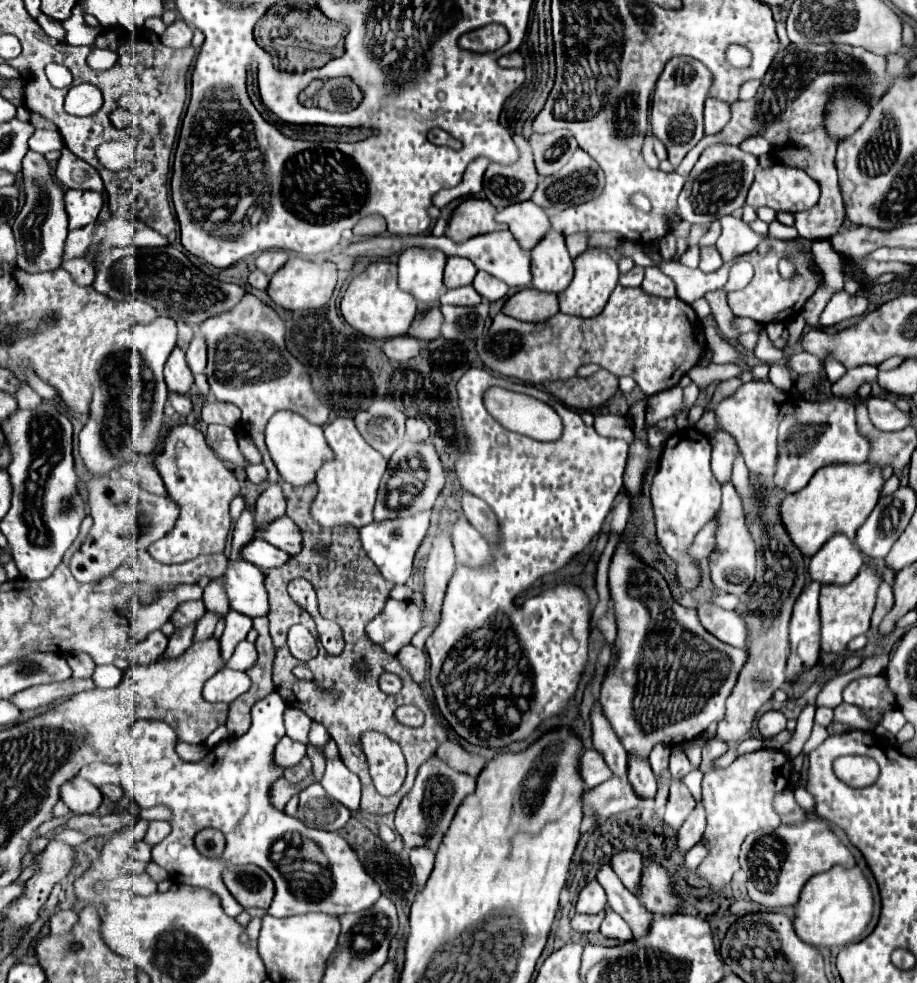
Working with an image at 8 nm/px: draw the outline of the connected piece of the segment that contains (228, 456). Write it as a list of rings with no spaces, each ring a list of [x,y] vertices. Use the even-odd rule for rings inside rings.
[[[212,424],[208,426],[208,444],[226,462],[232,462],[234,466],[246,466],[246,462],[240,458],[240,450],[236,444],[236,434],[232,428]]]

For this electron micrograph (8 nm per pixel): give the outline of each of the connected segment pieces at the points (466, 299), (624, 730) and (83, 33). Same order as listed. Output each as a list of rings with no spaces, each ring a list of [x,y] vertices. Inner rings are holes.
[[[460,286],[450,288],[440,296],[442,304],[454,304],[454,306],[476,306],[480,304],[480,294],[474,290],[474,286]]]
[[[630,540],[620,544],[610,564],[610,596],[616,604],[618,624],[618,664],[606,674],[600,694],[602,712],[608,718],[618,740],[626,746],[628,754],[648,760],[656,744],[680,744],[700,736],[712,722],[724,720],[726,698],[736,686],[740,668],[748,662],[748,652],[728,646],[700,624],[696,610],[682,608],[670,594],[664,576],[644,564],[632,550]]]
[[[80,6],[74,8],[74,14],[62,24],[64,26],[64,42],[82,46],[82,44],[94,44],[94,38],[100,34],[100,28],[90,28],[84,22],[84,16],[80,12]]]

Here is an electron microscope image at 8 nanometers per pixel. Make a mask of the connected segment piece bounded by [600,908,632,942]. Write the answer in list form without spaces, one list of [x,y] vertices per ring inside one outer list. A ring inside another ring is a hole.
[[[612,908],[606,910],[606,916],[604,916],[604,930],[600,930],[604,936],[608,938],[616,938],[620,942],[624,940],[630,940],[632,938],[632,930],[630,926],[624,922],[622,916],[618,916]]]

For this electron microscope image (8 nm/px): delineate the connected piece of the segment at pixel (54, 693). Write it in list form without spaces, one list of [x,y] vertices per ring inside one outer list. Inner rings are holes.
[[[68,678],[64,682],[26,688],[24,692],[18,692],[16,696],[12,696],[10,702],[16,704],[18,710],[36,710],[36,708],[46,708],[52,702],[58,702],[62,698],[70,698],[70,696],[84,692],[84,690],[90,690],[90,688],[94,688],[92,680]]]

